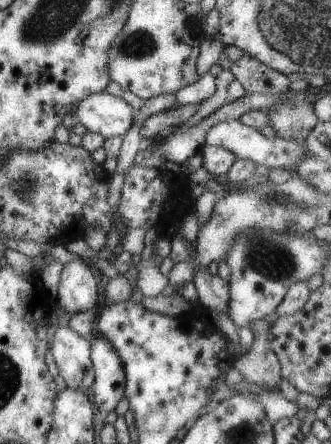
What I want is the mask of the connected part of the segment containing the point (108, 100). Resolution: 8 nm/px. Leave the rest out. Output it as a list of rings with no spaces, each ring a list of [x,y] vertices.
[[[107,91],[84,98],[74,115],[89,132],[102,134],[105,138],[124,136],[135,120],[132,106]]]

